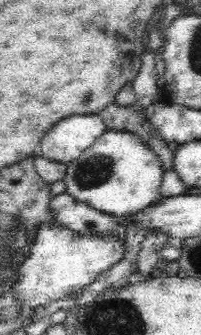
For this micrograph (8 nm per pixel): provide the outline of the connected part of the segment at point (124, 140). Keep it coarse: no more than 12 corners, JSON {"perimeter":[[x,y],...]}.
{"perimeter":[[105,130],[67,165],[67,193],[119,218],[161,192],[140,135]]}

